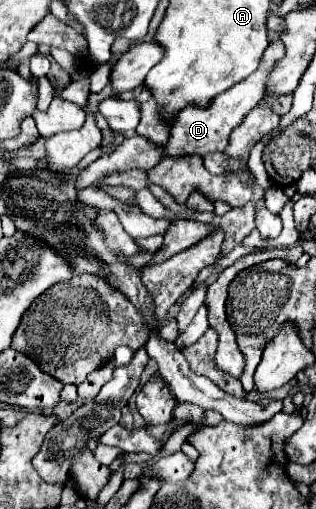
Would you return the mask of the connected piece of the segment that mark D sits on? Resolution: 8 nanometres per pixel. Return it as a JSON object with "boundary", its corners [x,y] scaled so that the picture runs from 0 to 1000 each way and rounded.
{"boundary":[[[864,79],[832,106],[820,138],[801,149],[775,153],[750,169],[737,169],[718,181],[706,181],[699,189],[687,189],[661,212],[598,208],[598,212],[573,216],[560,228],[560,240],[541,251],[535,275],[522,283],[522,306],[592,306],[592,303],[642,306],[655,299],[706,299],[737,251],[750,251],[769,240],[769,232],[832,196],[839,157],[864,134],[864,126],[877,126],[877,118],[889,118],[889,110],[902,110],[902,90],[883,79]]]}

